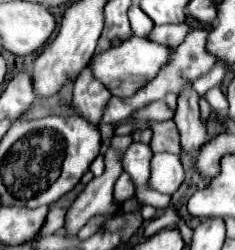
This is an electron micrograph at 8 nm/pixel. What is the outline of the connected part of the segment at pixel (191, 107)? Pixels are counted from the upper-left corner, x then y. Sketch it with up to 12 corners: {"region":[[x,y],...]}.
{"region":[[192,85],[178,95],[174,117],[182,149],[196,157],[206,143],[198,99]]}

